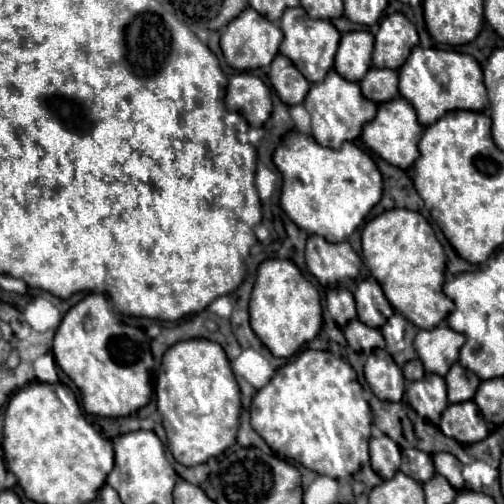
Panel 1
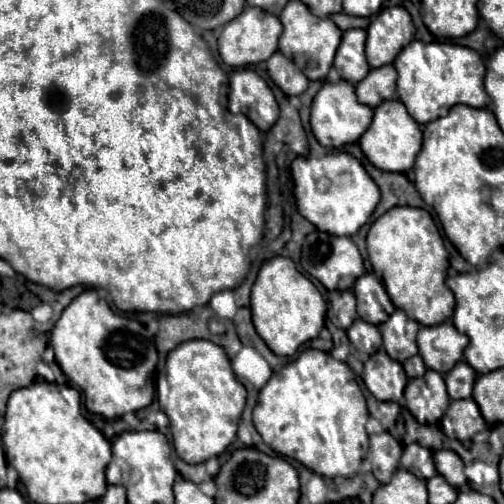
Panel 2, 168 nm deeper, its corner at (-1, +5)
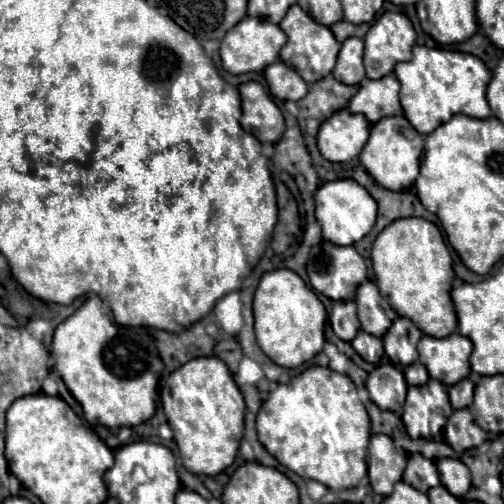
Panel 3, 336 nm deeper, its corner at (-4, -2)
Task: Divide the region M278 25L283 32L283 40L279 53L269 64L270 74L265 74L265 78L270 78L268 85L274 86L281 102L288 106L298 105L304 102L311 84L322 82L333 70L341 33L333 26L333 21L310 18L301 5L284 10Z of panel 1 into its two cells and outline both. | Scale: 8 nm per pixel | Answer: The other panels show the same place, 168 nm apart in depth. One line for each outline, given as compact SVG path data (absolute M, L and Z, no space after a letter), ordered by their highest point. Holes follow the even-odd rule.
M298 5L284 10L278 25L283 32L279 53L294 63L308 83L322 82L330 70L333 70L334 58L341 41L341 33L333 26L333 21L310 18L306 10Z
M278 53L269 64L270 74L265 74L268 85L274 86L281 102L293 106L304 102L308 95L311 83L308 83L303 74L297 70L294 63L282 53Z

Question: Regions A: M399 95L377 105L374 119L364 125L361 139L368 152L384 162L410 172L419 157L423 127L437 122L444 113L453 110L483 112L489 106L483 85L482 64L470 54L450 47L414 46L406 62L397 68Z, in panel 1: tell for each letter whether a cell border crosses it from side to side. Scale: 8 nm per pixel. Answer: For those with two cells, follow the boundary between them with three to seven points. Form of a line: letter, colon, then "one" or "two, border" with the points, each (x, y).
A: two, border (398, 96), (403, 97), (413, 107), (417, 120), (423, 126)

